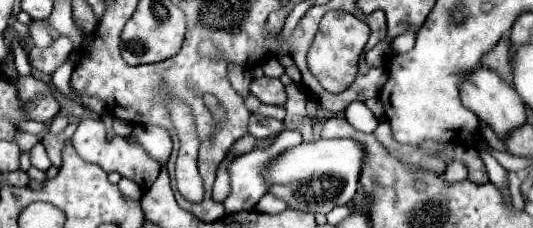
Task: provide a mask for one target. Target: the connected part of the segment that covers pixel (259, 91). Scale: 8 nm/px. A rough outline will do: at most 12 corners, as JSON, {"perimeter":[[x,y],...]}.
{"perimeter":[[252,79],[250,93],[268,105],[284,105],[280,79]]}

